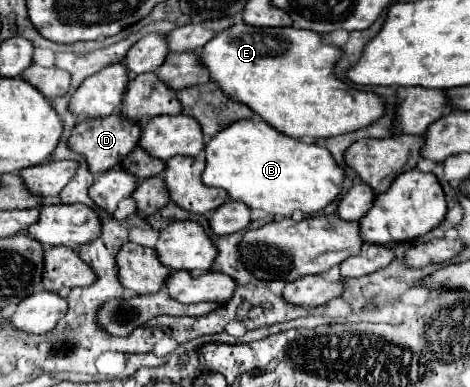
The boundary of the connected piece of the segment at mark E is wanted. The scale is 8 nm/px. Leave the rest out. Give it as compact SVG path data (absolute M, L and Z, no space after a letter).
M235 22L233 26L219 32L213 40L209 40L199 52L199 64L207 68L209 80L215 82L223 94L229 94L231 100L249 106L261 120L269 126L277 128L285 136L301 138L329 138L345 132L353 132L357 128L365 128L367 124L379 120L383 116L383 102L373 92L361 92L351 88L349 84L337 80L333 76L333 64L341 56L341 50L323 44L321 36L311 30L299 28L255 28L245 22Z

